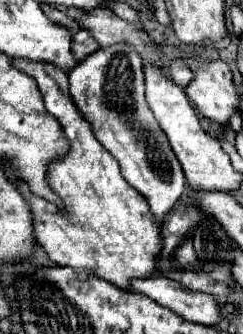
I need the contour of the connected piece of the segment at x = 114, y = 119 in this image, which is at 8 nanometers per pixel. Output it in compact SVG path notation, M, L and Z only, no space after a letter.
M127 45L97 49L71 71L69 95L91 125L95 139L119 161L125 181L149 201L151 213L163 221L185 189L185 175L167 143L167 135L163 135L163 129L147 107L141 57Z

